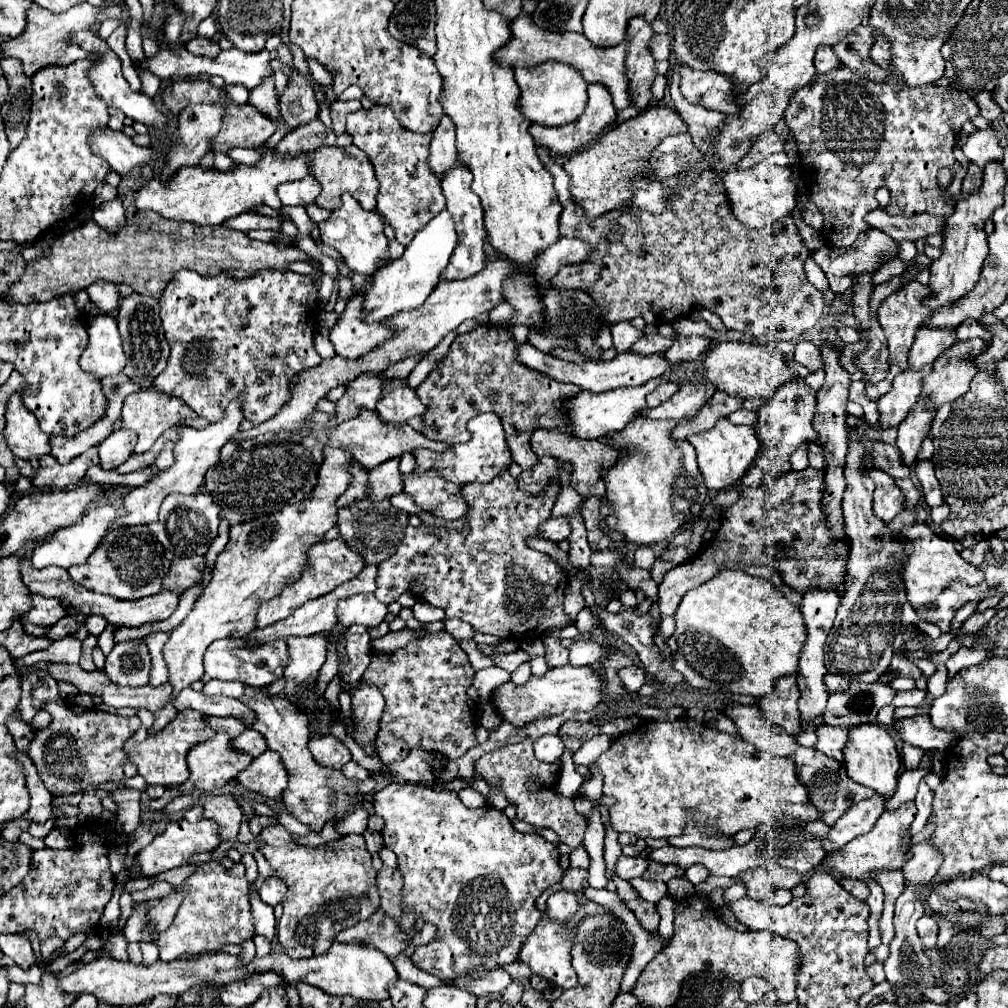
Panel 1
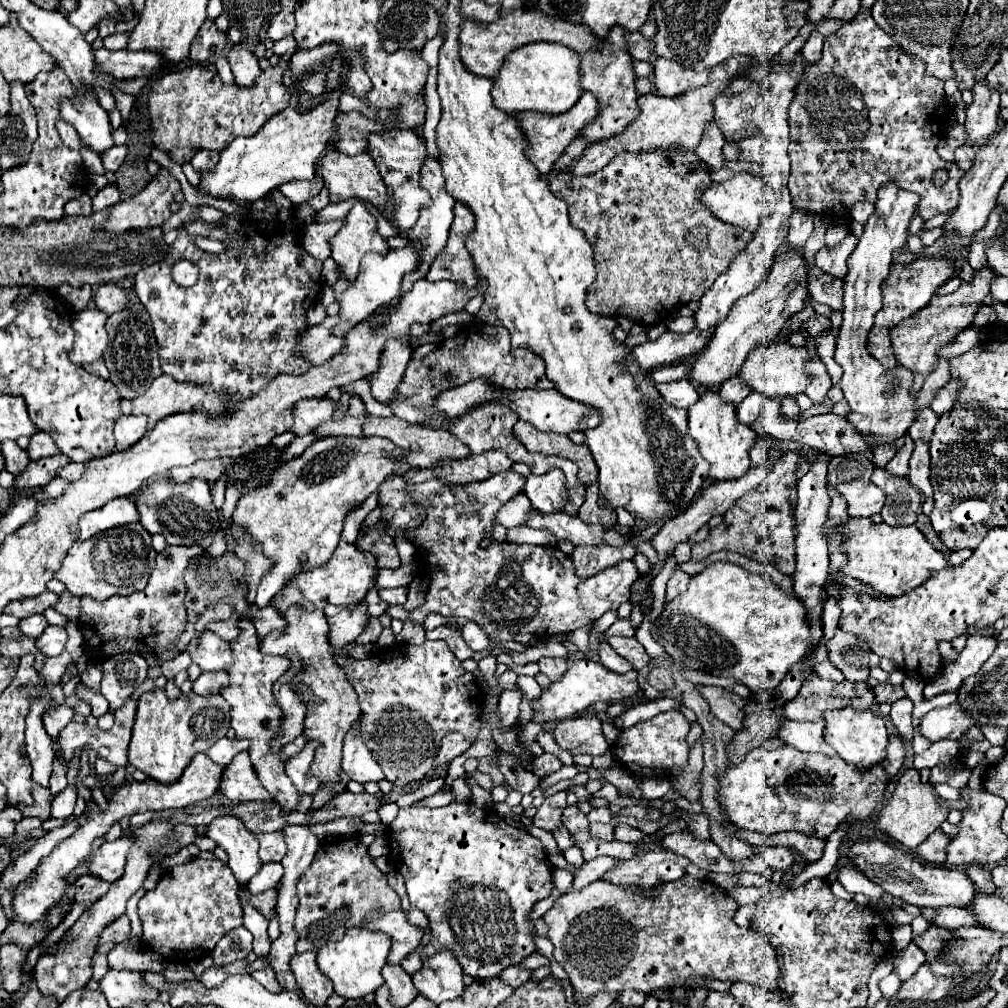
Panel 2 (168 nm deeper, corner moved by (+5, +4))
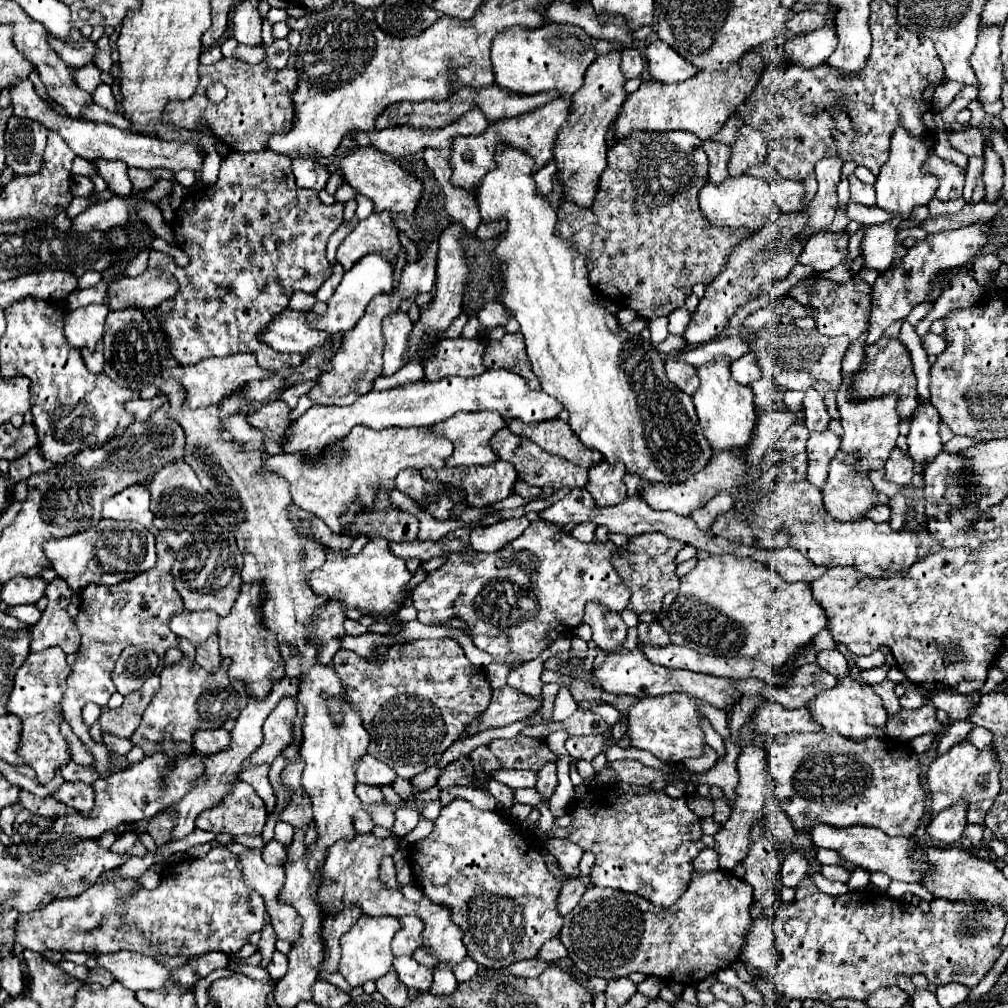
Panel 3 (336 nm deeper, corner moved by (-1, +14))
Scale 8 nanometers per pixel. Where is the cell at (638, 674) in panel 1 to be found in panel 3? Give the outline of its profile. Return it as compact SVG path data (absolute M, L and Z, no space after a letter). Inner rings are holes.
M588 606L584 614L584 622L592 628L592 640L598 648L606 652L622 650L622 642L626 638L628 626L622 622L618 614L604 614L600 606Z

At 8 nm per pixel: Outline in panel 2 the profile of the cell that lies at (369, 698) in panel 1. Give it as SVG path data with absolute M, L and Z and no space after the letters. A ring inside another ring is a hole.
M356 724L344 740L344 754L342 754L342 770L348 774L350 780L366 784L366 782L380 782L384 774L380 766L374 762L370 750L360 738L360 726Z

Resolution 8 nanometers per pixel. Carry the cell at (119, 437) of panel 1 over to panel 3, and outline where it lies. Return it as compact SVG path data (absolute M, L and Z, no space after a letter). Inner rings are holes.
M160 394L160 396L154 396L152 400L132 400L132 402L126 402L126 410L138 422L146 422L152 416L152 412L156 412L164 402L168 402L168 398L164 394Z

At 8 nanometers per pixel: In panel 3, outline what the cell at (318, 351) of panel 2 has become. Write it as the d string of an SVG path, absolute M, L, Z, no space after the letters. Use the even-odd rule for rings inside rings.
M290 308L278 314L278 318L274 318L262 334L264 342L268 342L274 350L302 356L306 356L312 348L322 346L328 336L330 334L312 328L310 320L302 312L294 312Z

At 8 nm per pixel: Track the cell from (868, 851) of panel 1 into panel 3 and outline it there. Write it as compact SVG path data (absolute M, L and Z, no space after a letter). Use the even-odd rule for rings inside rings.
M960 742L956 746L952 746L944 756L936 758L924 780L926 780L926 786L928 786L928 792L930 792L930 798L932 798L932 804L930 804L930 816L936 816L938 812L958 804L958 802L966 802L966 804L974 804L974 802L980 802L980 800L992 800L996 798L996 794L1000 792L1000 782L998 782L998 762L996 762L996 754L994 754L994 748L988 746L984 750L978 750L974 748L970 742Z

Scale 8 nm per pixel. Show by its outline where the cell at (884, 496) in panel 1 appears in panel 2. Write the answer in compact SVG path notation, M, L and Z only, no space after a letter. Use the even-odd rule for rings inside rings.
M838 456L828 466L828 486L834 488L848 506L850 518L868 518L884 506L884 492L870 480L874 464L866 456Z

